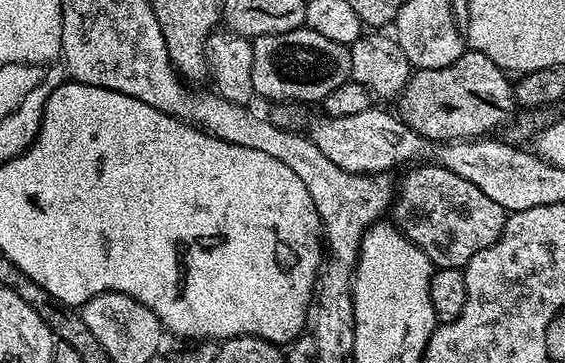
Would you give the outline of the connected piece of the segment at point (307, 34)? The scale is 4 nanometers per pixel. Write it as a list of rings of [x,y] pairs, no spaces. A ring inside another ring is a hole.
[[[305,28],[292,32],[280,32],[253,39],[252,88],[259,99],[271,98],[270,102],[321,103],[330,93],[345,82],[351,81],[350,48],[327,40],[320,32]]]

